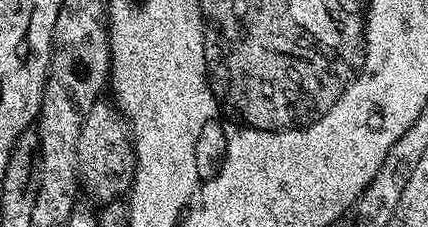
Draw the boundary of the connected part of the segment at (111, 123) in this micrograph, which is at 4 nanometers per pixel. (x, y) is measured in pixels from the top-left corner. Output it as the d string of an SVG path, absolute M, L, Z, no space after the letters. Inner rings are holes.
M99 100L92 104L84 124L80 128L80 140L76 144L78 153L78 177L81 189L98 204L105 204L118 199L129 191L134 183L136 156L134 139L121 110L113 101ZM98 201L98 202L97 202Z

